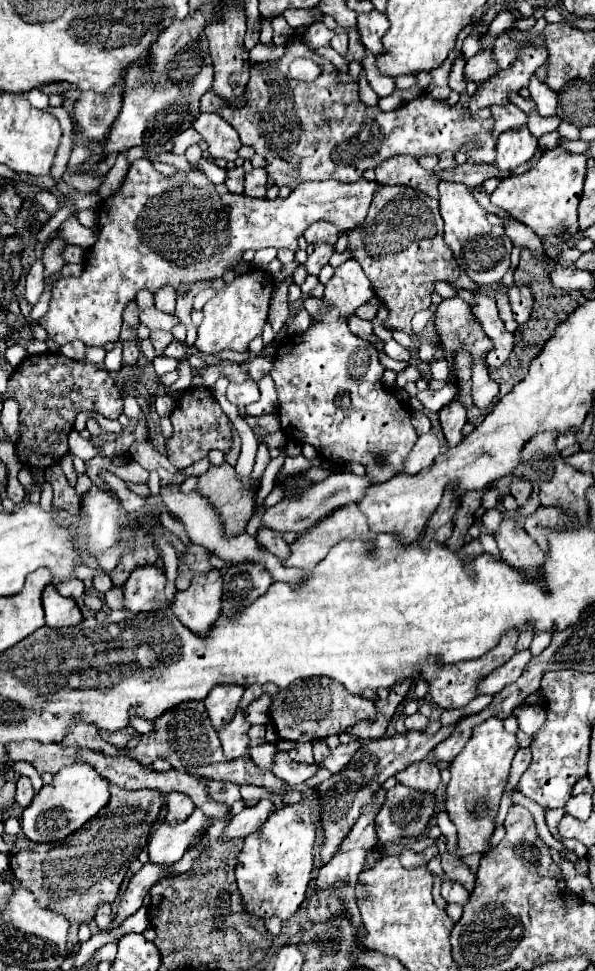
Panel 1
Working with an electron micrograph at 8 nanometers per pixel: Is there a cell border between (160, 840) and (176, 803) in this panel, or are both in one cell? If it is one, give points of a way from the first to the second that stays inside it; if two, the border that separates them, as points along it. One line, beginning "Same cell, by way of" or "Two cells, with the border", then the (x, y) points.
Two cells, with the border (161, 821), (163, 823), (168, 824), (179, 824), (185, 822), (192, 815), (192, 812), (194, 812), (195, 809)

